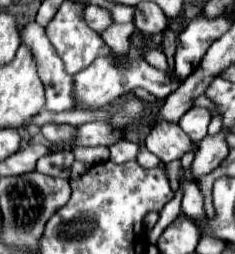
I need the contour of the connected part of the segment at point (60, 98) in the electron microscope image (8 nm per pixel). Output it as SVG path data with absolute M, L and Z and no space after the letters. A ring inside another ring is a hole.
M30 23L22 29L22 43L26 43L34 59L38 63L38 75L46 89L46 105L48 111L72 111L76 107L74 101L74 79L66 73L60 55L50 43L46 29L38 23Z

